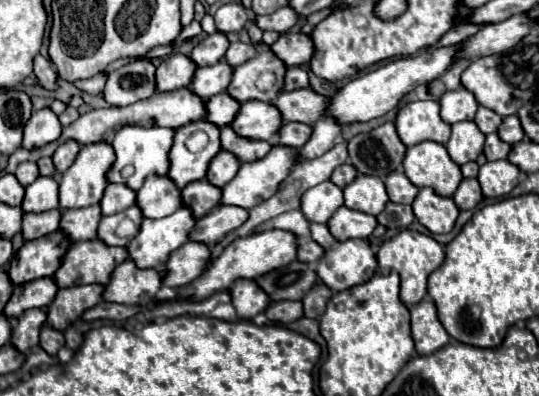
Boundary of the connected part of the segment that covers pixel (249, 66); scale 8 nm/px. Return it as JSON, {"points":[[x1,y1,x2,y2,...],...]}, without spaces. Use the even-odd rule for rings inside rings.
{"points":[[260,51,256,57,252,57,250,61,234,69,234,77,226,93,230,93,240,103,246,103,252,99,274,101,284,87,284,73,286,73,286,63,282,59,278,59,272,51],[264,73,276,75,276,81,268,87,262,87,258,81]]}

